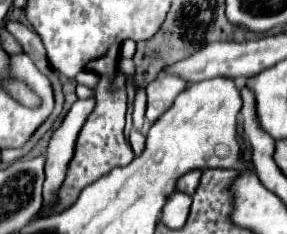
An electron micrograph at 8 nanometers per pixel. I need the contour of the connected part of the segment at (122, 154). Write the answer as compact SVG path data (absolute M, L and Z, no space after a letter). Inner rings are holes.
M116 70L112 78L100 76L100 82L94 88L94 92L96 92L96 108L88 116L88 120L86 120L80 136L78 136L76 152L74 152L74 158L68 166L68 176L66 176L66 180L62 184L62 190L60 190L60 202L58 202L56 208L52 208L48 212L40 212L38 216L46 216L46 214L66 210L68 206L72 206L76 202L76 198L80 196L80 192L88 184L92 184L100 176L108 174L115 167L130 164L132 158L134 158L134 152L132 152L130 144L124 138L124 116L126 116L126 76L124 76L124 72ZM118 100L124 102L124 104L120 106Z

